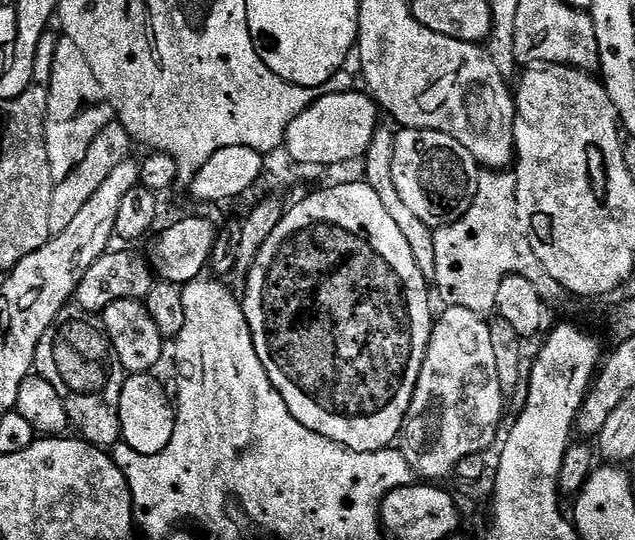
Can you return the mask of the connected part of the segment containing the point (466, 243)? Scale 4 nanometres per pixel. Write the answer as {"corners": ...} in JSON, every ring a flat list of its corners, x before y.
{"corners":[[485,171,481,174,479,191,475,203,463,219,445,225,434,232,435,239,435,293,445,300,446,306,467,307,489,315,497,308,499,283,511,275,523,275,531,279,541,292,541,300,546,303,566,300,562,285,539,263,535,247,531,247,529,232,521,222,517,208,517,175,513,171]]}

